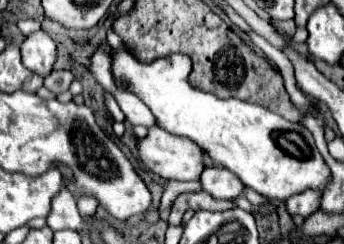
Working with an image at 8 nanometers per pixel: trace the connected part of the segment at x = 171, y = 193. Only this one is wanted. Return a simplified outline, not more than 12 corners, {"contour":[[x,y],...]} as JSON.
{"contour":[[169,181],[159,212],[171,206],[181,193],[200,192],[199,181]]}

